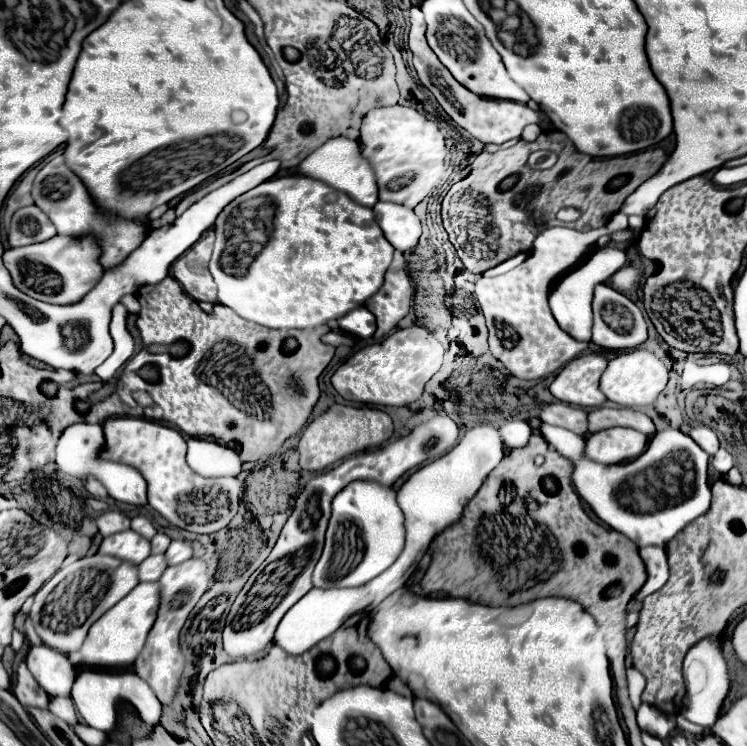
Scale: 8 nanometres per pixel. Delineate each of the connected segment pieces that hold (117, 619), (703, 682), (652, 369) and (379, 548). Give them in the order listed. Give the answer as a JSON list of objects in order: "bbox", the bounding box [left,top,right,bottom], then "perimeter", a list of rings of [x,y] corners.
[{"bbox":[67,582,159,666],"perimeter":[[[139,582],[135,590],[131,590],[99,624],[91,626],[87,640],[81,650],[67,654],[73,666],[131,666],[139,656],[145,638],[157,618],[159,608],[159,584],[157,582]]]},{"bbox":[681,640,731,730],"perimeter":[[[701,640],[701,644],[695,644],[683,662],[683,678],[685,678],[685,686],[687,686],[687,694],[685,694],[685,702],[683,702],[683,710],[681,714],[693,722],[703,726],[705,730],[709,730],[721,712],[721,706],[731,690],[731,680],[729,680],[729,670],[725,664],[725,658],[721,658],[721,650],[717,648],[717,640]]]},{"bbox":[601,350,667,408],"perimeter":[[[629,350],[619,354],[617,358],[613,358],[603,376],[601,376],[601,392],[611,400],[617,402],[619,406],[627,406],[627,408],[635,408],[635,406],[649,406],[657,400],[657,396],[661,394],[661,390],[667,384],[667,368],[665,364],[649,350]]]},{"bbox":[313,482,405,588],"perimeter":[[[351,482],[345,492],[335,496],[333,514],[329,520],[325,548],[313,572],[315,588],[349,588],[365,582],[387,570],[405,544],[403,514],[395,500],[393,488],[383,488],[375,482]]]}]

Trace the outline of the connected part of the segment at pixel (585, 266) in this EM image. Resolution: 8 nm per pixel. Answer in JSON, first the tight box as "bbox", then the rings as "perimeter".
{"bbox":[549,246,627,342],"perimeter":[[[605,246],[597,252],[593,252],[585,262],[573,266],[567,270],[567,274],[561,278],[557,288],[549,296],[551,312],[557,320],[557,324],[575,340],[589,342],[591,340],[591,326],[593,326],[593,314],[591,314],[591,300],[593,300],[593,288],[605,280],[609,280],[621,266],[625,266],[627,256],[623,248],[617,246]]]}

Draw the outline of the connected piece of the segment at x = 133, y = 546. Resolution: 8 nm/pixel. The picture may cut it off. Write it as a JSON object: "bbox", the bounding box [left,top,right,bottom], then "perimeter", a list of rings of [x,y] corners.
{"bbox":[99,530,151,564],"perimeter":[[[127,530],[103,538],[99,552],[127,560],[131,564],[141,564],[151,554],[151,544],[141,534]]]}

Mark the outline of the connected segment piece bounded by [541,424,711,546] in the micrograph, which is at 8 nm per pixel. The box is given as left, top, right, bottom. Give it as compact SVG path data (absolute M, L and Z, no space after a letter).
M549 424L541 426L543 438L565 458L569 458L575 466L573 470L573 484L579 496L593 508L593 512L613 530L625 534L631 538L637 546L665 546L679 530L683 530L689 522L695 518L703 516L711 508L711 488L707 484L707 464L709 464L709 454L701 450L701 446L695 444L695 440L681 430L667 428L663 432L657 432L653 440L649 442L647 450L633 462L627 464L613 464L613 466L603 466L595 464L587 458L583 458L583 444L585 438L577 436L573 432L567 432L565 428L555 428Z

